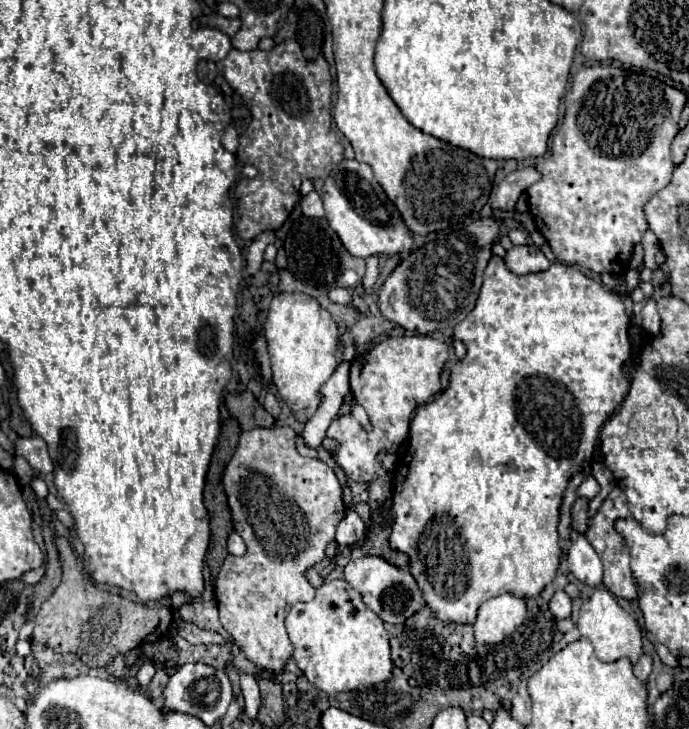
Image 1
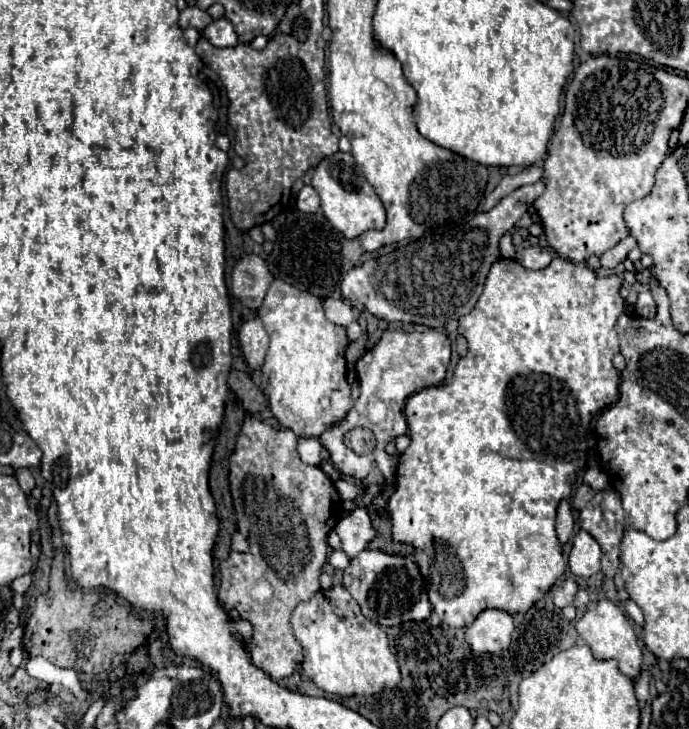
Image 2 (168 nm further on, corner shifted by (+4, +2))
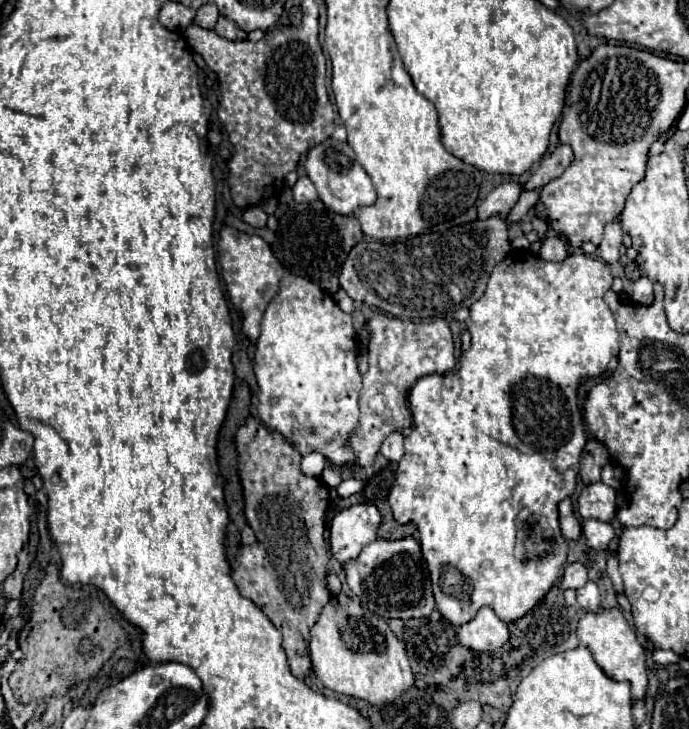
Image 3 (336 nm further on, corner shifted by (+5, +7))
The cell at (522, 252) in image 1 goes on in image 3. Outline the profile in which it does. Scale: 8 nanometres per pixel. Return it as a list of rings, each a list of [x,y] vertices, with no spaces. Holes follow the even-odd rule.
[[[545,237],[543,243],[541,243],[539,255],[545,261],[563,261],[569,255],[567,243],[561,237]]]

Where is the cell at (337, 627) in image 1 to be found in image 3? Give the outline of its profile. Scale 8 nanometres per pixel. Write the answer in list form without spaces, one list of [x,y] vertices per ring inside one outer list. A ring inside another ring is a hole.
[[[345,593],[333,595],[323,607],[311,629],[309,653],[313,671],[325,687],[371,705],[387,705],[415,683],[405,645],[395,637],[387,621],[373,613],[365,613],[361,605]]]

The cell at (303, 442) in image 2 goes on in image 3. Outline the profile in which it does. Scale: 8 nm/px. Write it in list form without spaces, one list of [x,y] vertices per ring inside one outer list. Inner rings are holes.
[[[307,453],[307,455],[303,457],[301,471],[303,471],[305,475],[319,479],[321,473],[323,473],[323,469],[325,469],[325,457],[323,457],[323,455],[319,455],[319,453]]]

